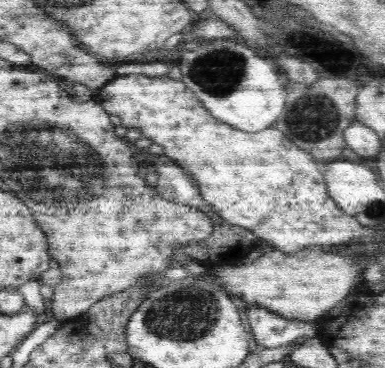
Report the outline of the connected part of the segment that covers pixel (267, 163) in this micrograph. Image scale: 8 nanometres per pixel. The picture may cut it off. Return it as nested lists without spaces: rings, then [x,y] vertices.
[[[131,74],[131,76],[127,76],[127,78],[115,80],[115,82],[109,84],[103,92],[105,92],[105,94],[101,94],[101,98],[96,98],[95,96],[95,100],[99,100],[105,112],[110,115],[117,115],[117,117],[121,118],[122,126],[126,126],[127,128],[139,128],[142,132],[142,136],[151,138],[155,144],[161,144],[164,148],[165,156],[175,160],[175,162],[179,162],[179,166],[187,171],[187,173],[193,177],[193,180],[197,181],[198,192],[201,193],[201,197],[203,197],[205,202],[213,206],[217,214],[221,215],[221,217],[233,225],[250,230],[258,239],[266,242],[267,247],[284,251],[285,254],[293,254],[294,251],[305,250],[305,248],[312,247],[316,248],[317,246],[337,246],[337,244],[349,244],[349,242],[358,244],[359,236],[367,236],[367,234],[369,234],[367,227],[357,222],[355,216],[343,212],[337,206],[337,203],[333,202],[332,198],[329,198],[327,185],[324,181],[324,164],[318,162],[313,158],[311,153],[303,150],[301,147],[297,145],[293,146],[293,142],[287,140],[287,137],[282,132],[279,132],[279,129],[277,129],[275,125],[266,127],[265,130],[259,130],[257,132],[245,132],[244,130],[233,128],[231,125],[225,124],[225,122],[219,122],[219,120],[213,118],[213,116],[203,108],[204,104],[199,102],[200,99],[196,97],[196,94],[192,90],[189,90],[188,86],[185,86],[184,82],[177,82],[177,80],[171,80],[171,78],[155,78],[155,80],[151,80],[151,78],[147,78],[147,76],[137,76],[137,80],[135,80],[135,74]]]

